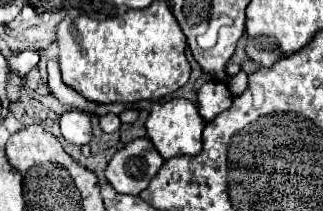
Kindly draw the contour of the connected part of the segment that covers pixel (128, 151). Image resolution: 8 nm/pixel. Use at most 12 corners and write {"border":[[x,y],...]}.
{"border":[[147,137],[119,149],[107,165],[117,193],[139,195],[163,157]]}

